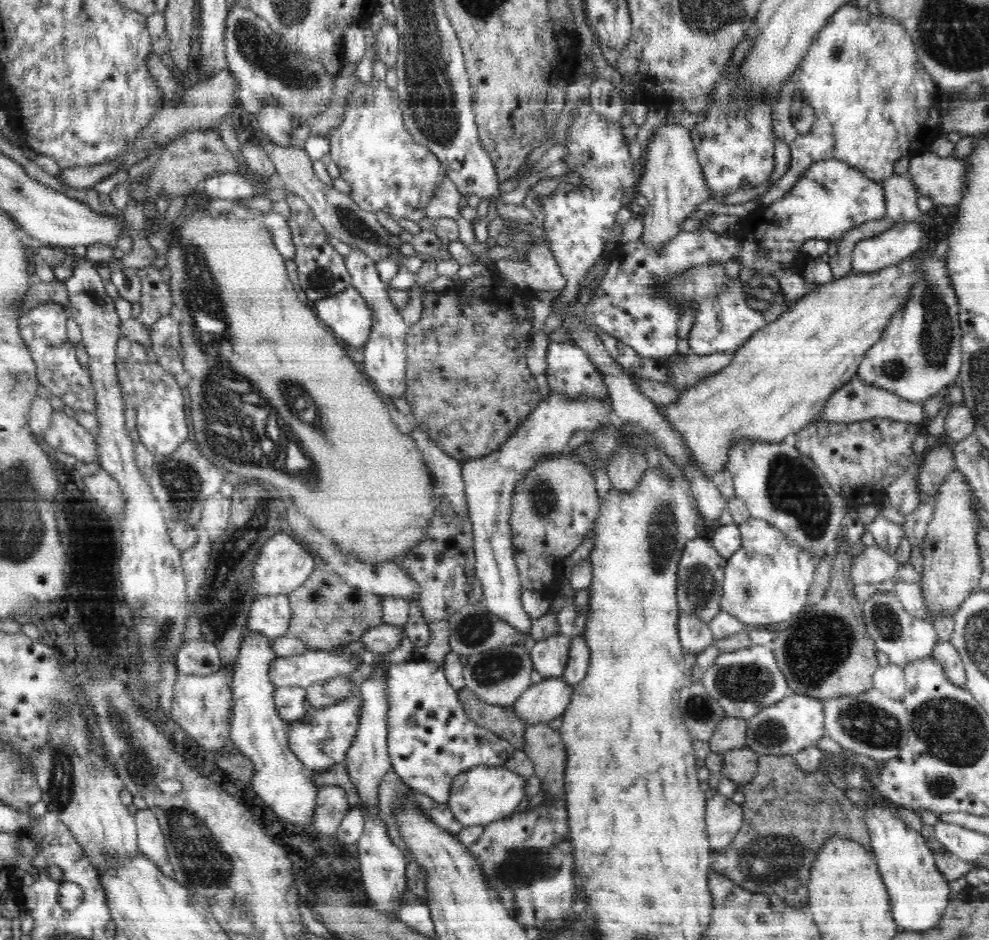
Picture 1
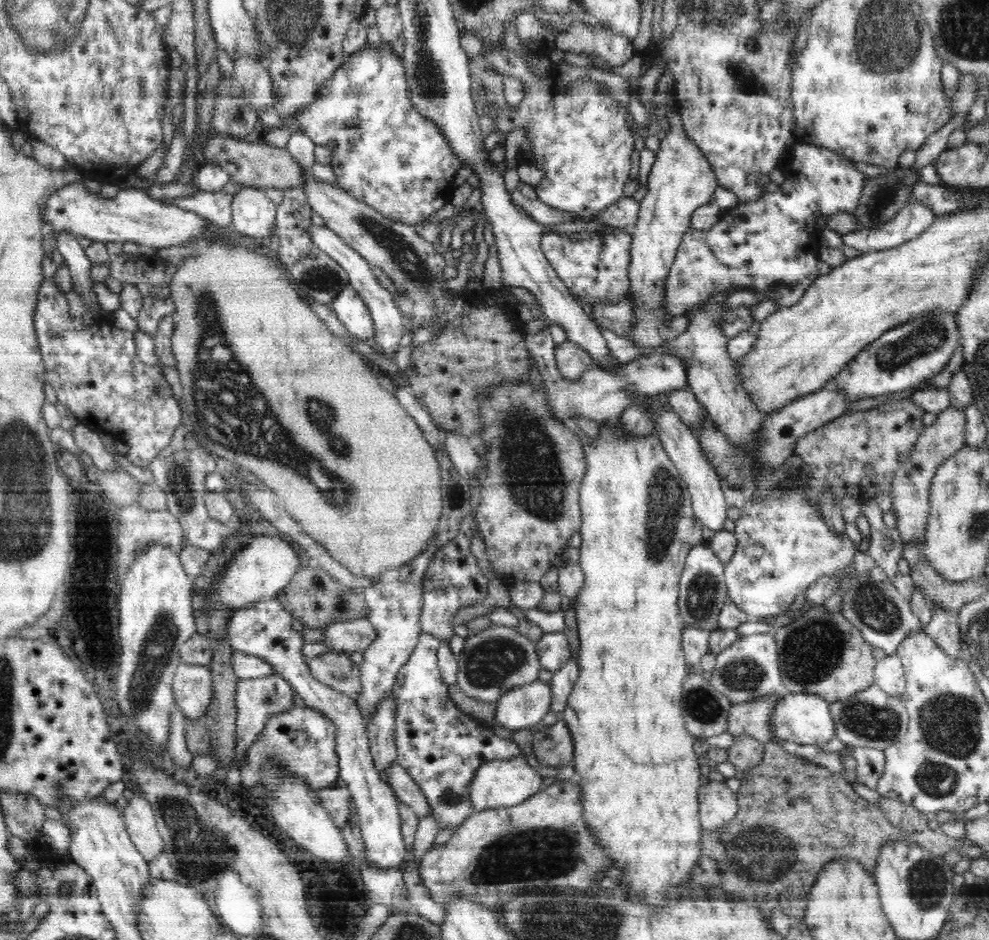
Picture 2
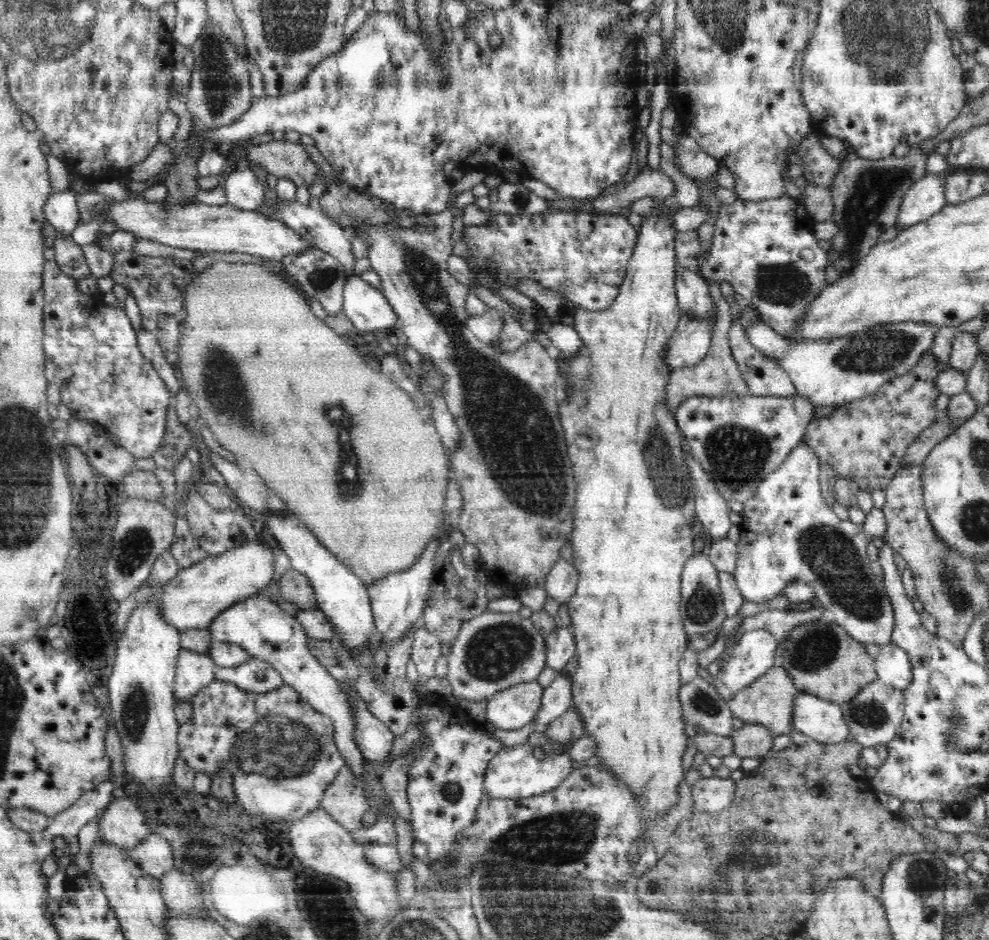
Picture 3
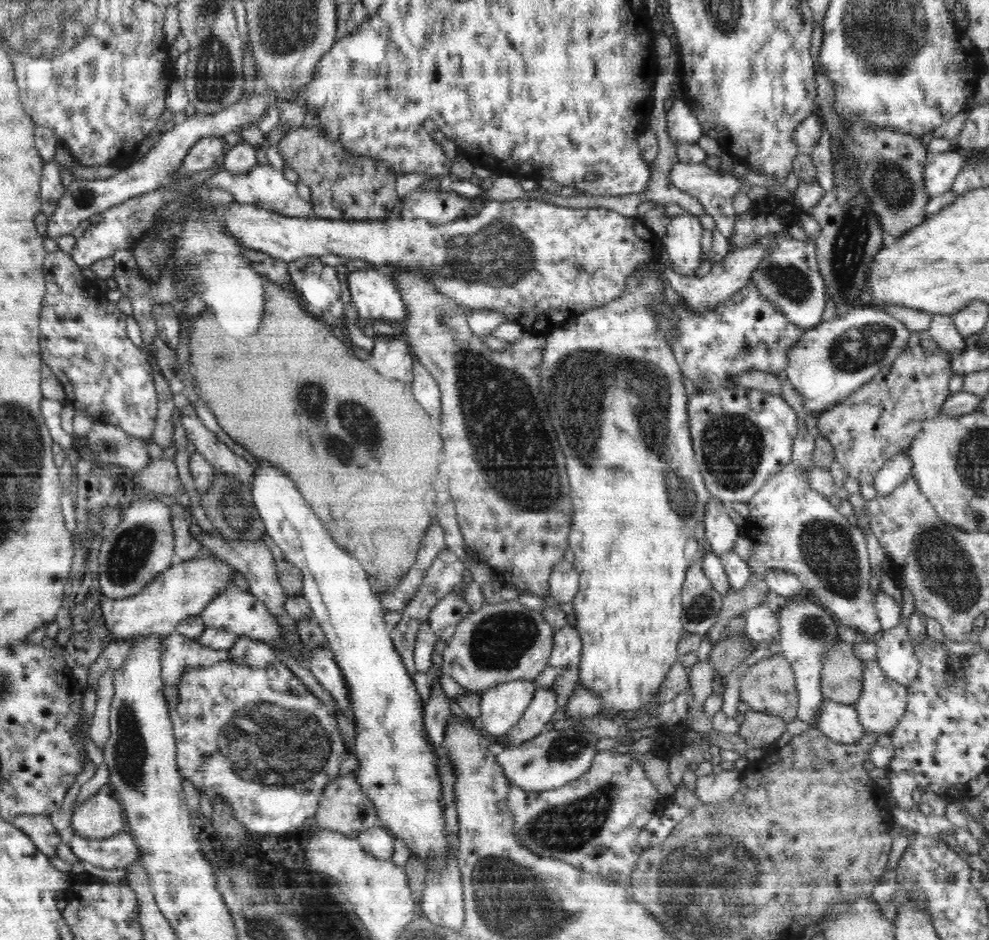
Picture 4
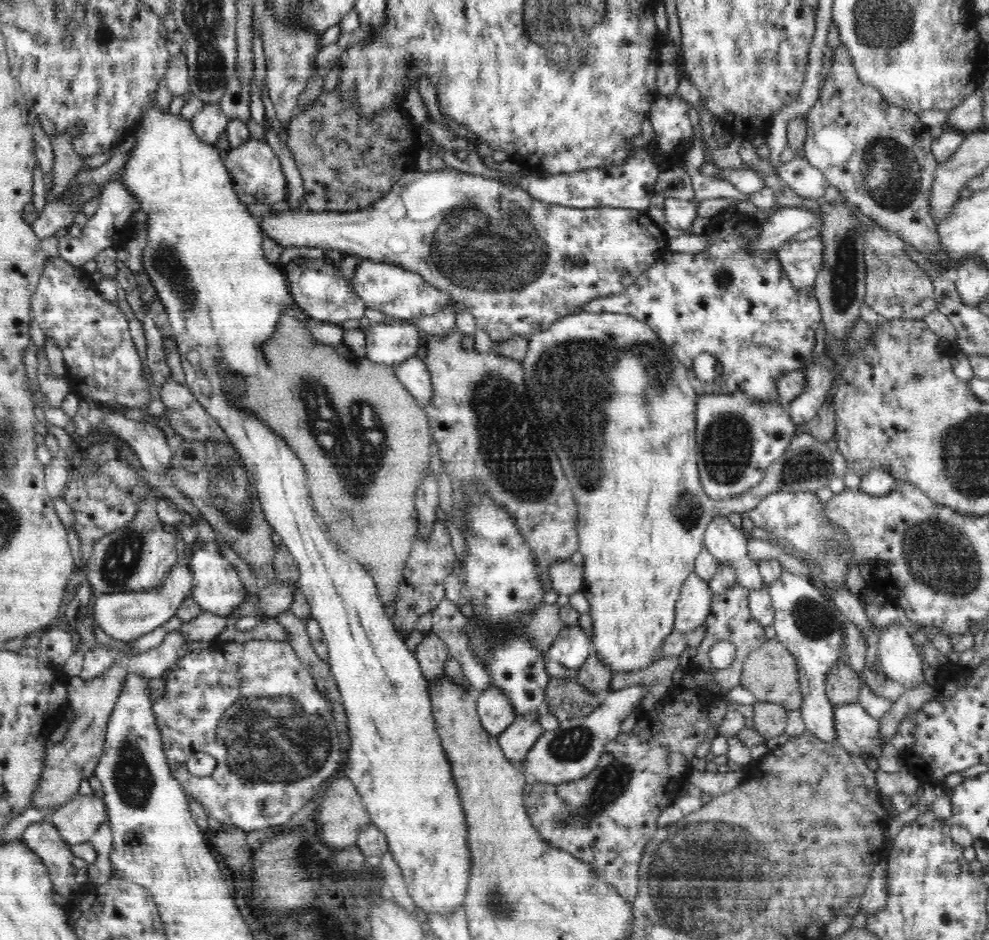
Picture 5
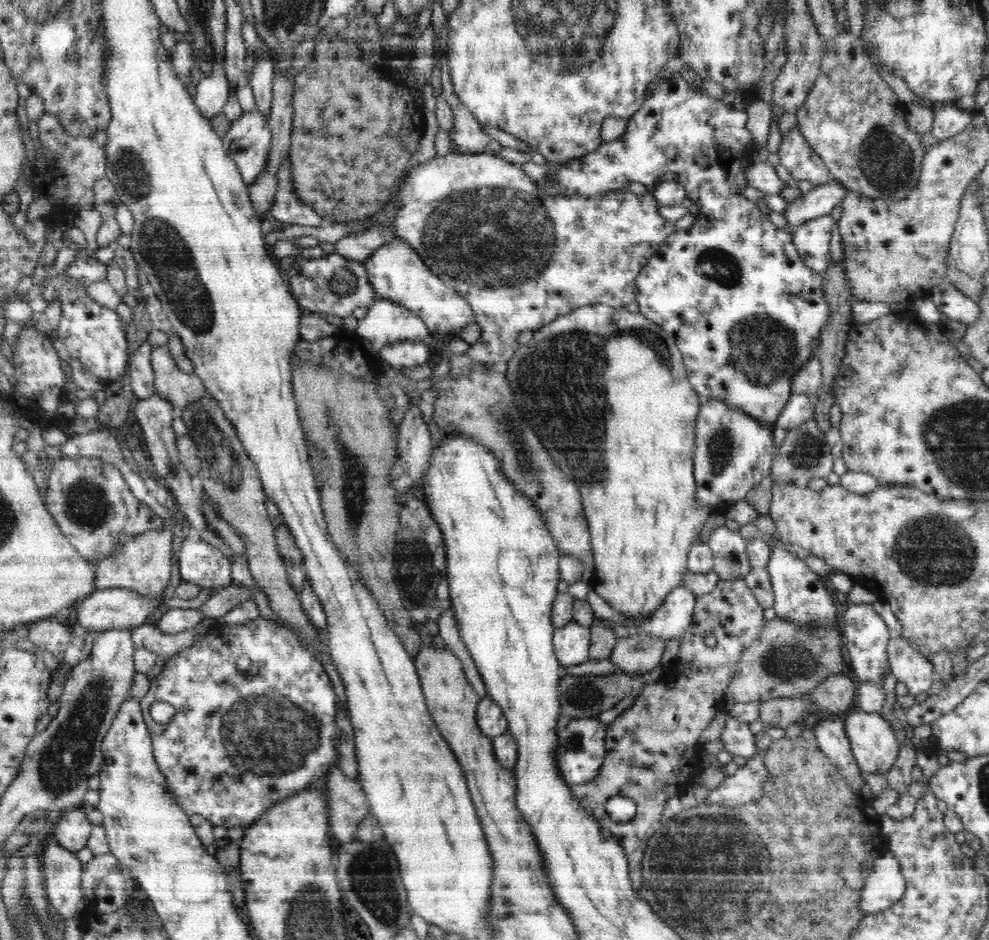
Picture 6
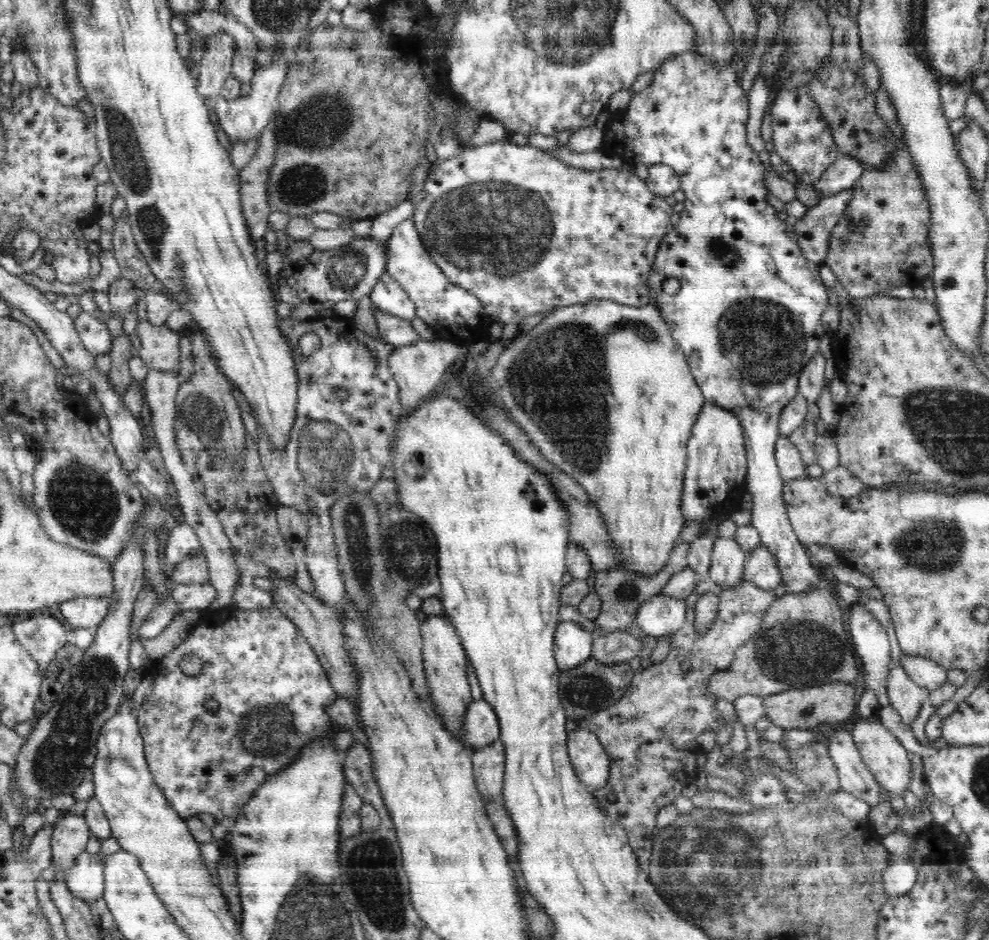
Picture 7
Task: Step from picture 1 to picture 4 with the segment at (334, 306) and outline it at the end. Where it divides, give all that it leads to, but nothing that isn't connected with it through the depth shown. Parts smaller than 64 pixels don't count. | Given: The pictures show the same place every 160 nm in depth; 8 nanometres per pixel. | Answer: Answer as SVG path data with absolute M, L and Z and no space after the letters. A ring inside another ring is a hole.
M375 266L350 272L347 278L348 289L360 317L402 323L407 318L406 303L388 273Z

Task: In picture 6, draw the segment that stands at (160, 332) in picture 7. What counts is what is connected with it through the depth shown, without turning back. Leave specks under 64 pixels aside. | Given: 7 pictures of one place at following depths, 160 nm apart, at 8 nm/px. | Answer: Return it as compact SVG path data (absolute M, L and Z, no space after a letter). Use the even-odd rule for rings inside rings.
M168 345L151 348L150 366L155 392L174 405L177 415L181 415L186 407L196 404L206 394L200 377L180 369Z

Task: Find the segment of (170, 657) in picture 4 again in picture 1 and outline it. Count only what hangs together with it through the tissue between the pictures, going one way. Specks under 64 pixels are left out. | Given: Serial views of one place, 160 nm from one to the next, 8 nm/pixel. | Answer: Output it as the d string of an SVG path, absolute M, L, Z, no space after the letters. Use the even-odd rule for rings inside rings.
M221 669L212 675L198 676L178 672L173 687L173 702L170 716L204 750L212 754L229 751L225 744L230 738L231 712L233 708L233 672Z

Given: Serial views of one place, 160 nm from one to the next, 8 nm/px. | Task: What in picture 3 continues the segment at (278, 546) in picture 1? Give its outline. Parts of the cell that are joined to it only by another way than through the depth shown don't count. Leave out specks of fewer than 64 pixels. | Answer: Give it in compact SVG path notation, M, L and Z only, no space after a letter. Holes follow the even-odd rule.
M247 542L242 546L227 550L219 555L206 557L188 568L181 568L178 574L163 584L159 598L159 611L163 619L176 629L206 629L212 624L212 619L216 618L225 608L244 600L247 596L260 594L262 588L266 587L272 576L274 576L274 556L272 548L264 542Z

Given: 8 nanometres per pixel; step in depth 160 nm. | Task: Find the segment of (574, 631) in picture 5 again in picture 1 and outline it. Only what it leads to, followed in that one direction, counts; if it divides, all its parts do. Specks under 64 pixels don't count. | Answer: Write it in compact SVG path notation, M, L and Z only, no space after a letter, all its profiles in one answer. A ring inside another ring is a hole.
M559 633L533 642L528 652L534 669L544 678L561 677L568 665L571 640L571 637Z

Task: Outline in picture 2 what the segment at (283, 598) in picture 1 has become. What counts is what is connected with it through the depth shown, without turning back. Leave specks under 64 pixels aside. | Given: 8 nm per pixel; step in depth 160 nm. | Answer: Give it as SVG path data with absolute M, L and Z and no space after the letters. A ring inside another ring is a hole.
M268 597L259 602L252 603L241 609L236 609L228 621L228 644L234 651L239 651L250 656L258 656L274 667L278 675L283 676L294 689L294 693L304 699L307 708L318 710L326 715L334 724L334 731L337 733L335 738L335 751L339 761L339 777L347 783L350 794L352 795L353 810L358 813L359 829L364 839L364 854L361 861L370 863L372 869L401 869L406 853L406 843L402 835L402 825L400 825L400 813L398 813L398 798L393 788L382 779L381 773L375 768L372 753L369 749L369 738L367 737L366 725L364 725L364 715L358 707L356 701L346 696L342 692L333 690L330 686L325 686L322 681L318 681L312 676L308 661L302 653L302 646L305 644L300 632L294 630L292 626L294 616L284 609L284 606L276 597Z

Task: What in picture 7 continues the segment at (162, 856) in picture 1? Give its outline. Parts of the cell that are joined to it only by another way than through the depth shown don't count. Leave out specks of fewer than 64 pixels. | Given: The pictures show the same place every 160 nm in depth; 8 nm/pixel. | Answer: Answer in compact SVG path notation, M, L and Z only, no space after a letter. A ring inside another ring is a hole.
M63 813L53 825L51 836L53 865L62 869L74 866L75 858L86 850L90 834L84 816Z

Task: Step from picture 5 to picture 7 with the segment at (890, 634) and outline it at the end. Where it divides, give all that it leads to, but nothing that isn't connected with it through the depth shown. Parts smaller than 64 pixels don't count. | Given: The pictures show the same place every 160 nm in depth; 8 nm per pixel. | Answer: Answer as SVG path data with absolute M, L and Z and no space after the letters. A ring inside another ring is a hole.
M908 656L902 657L899 665L905 669L909 679L928 691L941 688L944 682L948 680L948 670L935 664L932 660L918 656Z

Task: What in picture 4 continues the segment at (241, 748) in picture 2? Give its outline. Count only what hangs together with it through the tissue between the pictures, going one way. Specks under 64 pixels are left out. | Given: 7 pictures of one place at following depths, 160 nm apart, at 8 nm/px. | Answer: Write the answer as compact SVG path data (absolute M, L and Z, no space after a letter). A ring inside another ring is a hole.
M237 636L234 646L230 648L230 660L237 664L248 664L253 668L272 668L274 662L278 662L280 659L276 659L273 648L268 644L261 642L260 640L253 640L249 636Z

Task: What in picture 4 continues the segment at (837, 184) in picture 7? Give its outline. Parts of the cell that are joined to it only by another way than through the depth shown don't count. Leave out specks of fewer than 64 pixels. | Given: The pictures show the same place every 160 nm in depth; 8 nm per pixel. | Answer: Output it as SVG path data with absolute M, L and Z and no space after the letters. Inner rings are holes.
M764 235L759 239L756 239L752 244L742 247L741 249L732 248L722 262L713 263L713 267L710 272L702 278L689 278L686 275L680 275L676 273L672 266L666 266L663 270L663 276L672 290L676 291L684 305L690 309L690 311L696 311L703 315L706 311L717 307L718 303L723 300L732 298L732 294L740 292L742 288L746 288L746 282L751 279L751 274L756 271L758 264L762 261L762 258L778 244L778 237L774 235Z

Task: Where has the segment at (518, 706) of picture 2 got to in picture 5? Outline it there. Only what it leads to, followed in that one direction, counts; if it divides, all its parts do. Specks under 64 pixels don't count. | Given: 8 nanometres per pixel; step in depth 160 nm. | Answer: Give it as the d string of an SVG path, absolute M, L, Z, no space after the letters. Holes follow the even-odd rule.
M492 686L475 696L481 725L493 736L504 732L517 717L512 703L496 687Z

